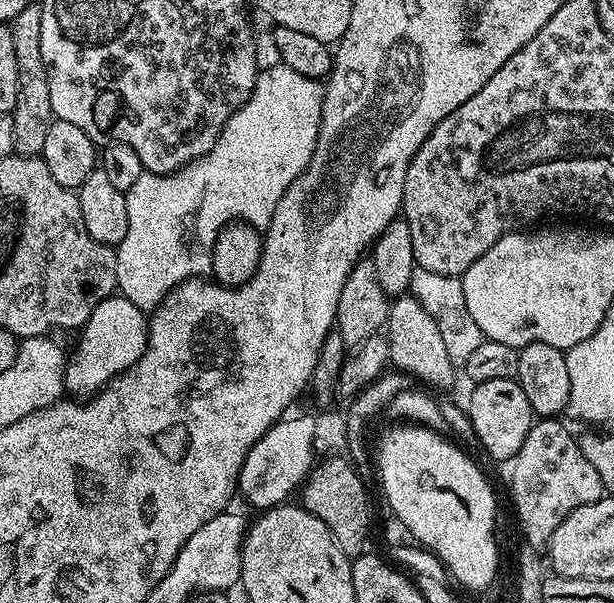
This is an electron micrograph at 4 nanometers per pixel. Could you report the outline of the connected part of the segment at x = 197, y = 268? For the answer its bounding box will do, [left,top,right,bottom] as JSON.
[115,63,325,313]

